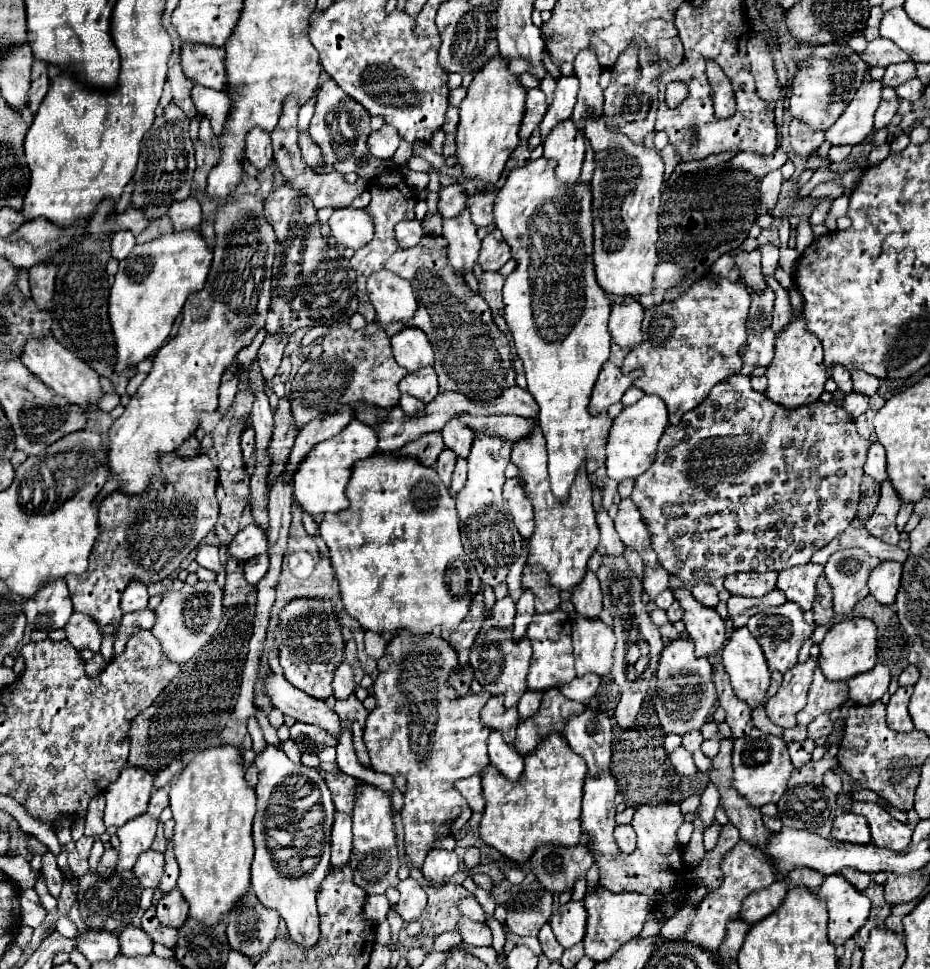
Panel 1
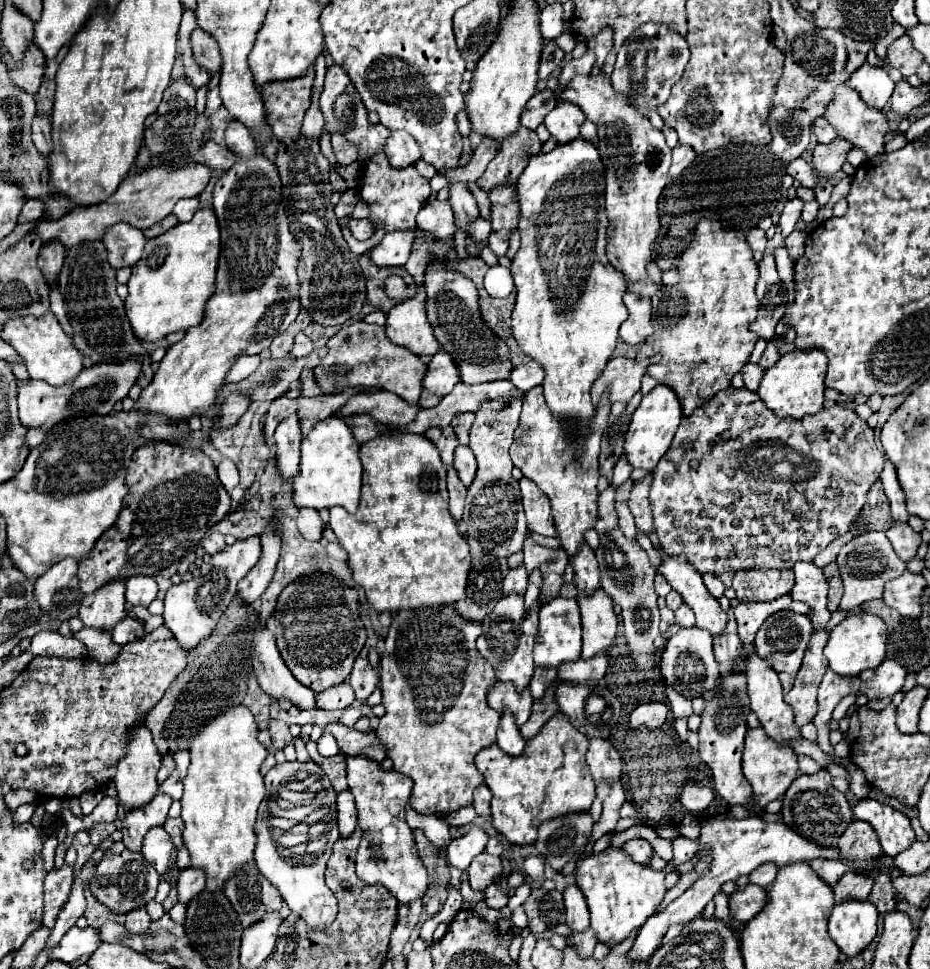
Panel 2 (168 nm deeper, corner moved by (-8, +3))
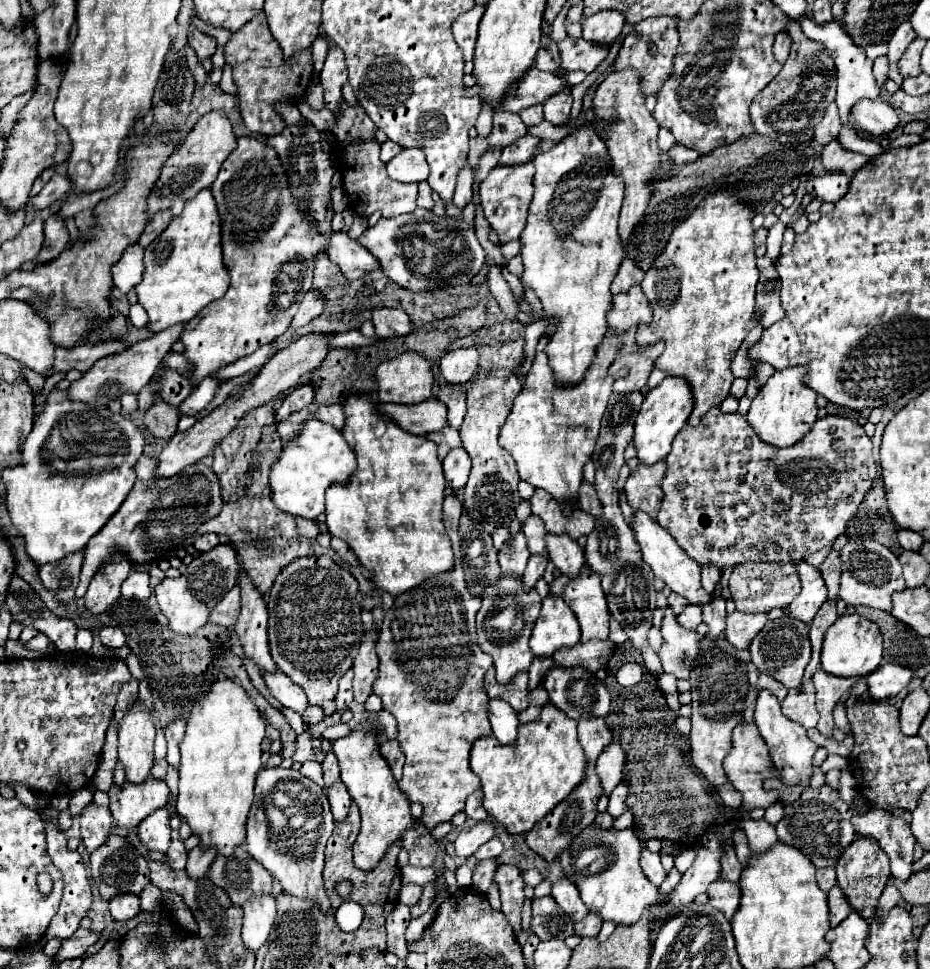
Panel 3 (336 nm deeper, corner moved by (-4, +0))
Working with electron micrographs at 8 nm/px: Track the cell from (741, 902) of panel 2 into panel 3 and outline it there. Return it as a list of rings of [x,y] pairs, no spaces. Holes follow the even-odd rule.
[[[717,880],[717,882],[713,882],[713,886],[709,886],[707,894],[709,894],[709,904],[713,908],[721,910],[727,920],[731,920],[735,916],[739,902],[741,902],[741,890],[737,884]]]

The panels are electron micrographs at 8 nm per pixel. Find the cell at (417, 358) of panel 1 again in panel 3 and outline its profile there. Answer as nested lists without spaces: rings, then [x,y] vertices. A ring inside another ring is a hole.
[[[377,306],[373,310],[373,326],[379,338],[395,338],[407,336],[413,332],[413,320],[405,310],[391,310]]]

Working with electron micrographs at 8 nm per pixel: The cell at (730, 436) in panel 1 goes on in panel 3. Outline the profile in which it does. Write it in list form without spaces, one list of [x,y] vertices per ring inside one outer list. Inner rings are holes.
[[[715,406],[713,410],[709,410],[709,414],[701,416],[699,426],[689,426],[689,424],[683,426],[681,432],[677,434],[677,438],[673,440],[671,452],[667,456],[667,474],[665,474],[663,484],[661,484],[663,502],[661,502],[657,522],[673,534],[677,544],[693,560],[697,560],[699,566],[713,564],[719,570],[725,570],[725,568],[737,566],[741,562],[799,562],[805,556],[829,546],[839,534],[843,534],[849,518],[855,514],[855,510],[863,502],[865,494],[871,490],[875,476],[877,476],[877,464],[875,464],[873,450],[871,450],[871,438],[865,434],[863,426],[853,418],[843,418],[843,416],[819,418],[813,424],[813,430],[809,434],[805,434],[805,438],[801,438],[801,442],[797,442],[797,446],[779,448],[779,446],[769,446],[767,442],[761,442],[757,438],[757,434],[753,434],[753,430],[749,426],[749,420],[743,414],[737,414],[737,412],[725,414],[725,412],[721,412],[719,406]]]

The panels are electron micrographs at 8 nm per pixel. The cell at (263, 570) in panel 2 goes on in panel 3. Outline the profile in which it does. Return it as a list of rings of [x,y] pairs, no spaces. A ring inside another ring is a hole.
[[[237,584],[233,590],[229,590],[225,594],[225,598],[221,602],[217,602],[217,606],[211,612],[209,622],[227,628],[227,626],[233,626],[237,622],[239,612],[241,612],[241,588]]]

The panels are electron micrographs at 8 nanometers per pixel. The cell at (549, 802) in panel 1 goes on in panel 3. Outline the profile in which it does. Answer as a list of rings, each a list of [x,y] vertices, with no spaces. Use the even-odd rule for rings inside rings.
[[[547,704],[541,716],[535,722],[521,724],[517,740],[509,746],[501,746],[493,736],[479,738],[471,748],[471,770],[481,778],[481,788],[485,792],[483,806],[511,836],[527,834],[535,822],[545,818],[559,802],[563,802],[573,788],[585,778],[585,754],[577,740],[577,722],[565,712],[557,710],[553,704]]]

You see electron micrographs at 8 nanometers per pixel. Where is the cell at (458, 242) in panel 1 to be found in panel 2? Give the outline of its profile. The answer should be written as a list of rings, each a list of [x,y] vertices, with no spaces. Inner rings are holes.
[[[451,183],[449,191],[451,191],[449,203],[455,211],[455,223],[457,223],[457,227],[461,227],[465,231],[467,225],[479,217],[475,197],[471,195],[471,191],[465,183]]]

